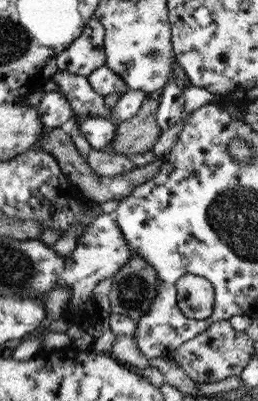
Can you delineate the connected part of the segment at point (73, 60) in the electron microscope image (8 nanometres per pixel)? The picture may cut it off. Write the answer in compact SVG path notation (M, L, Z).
M89 18L81 34L55 57L58 70L87 77L105 64L104 28L97 18Z

